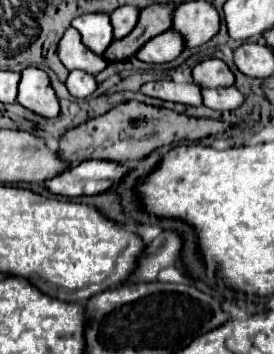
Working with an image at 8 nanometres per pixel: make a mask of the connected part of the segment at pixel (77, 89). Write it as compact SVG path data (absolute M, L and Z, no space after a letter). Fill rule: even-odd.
M73 70L65 82L67 90L71 92L73 98L87 98L97 90L97 82L95 76L83 70Z

